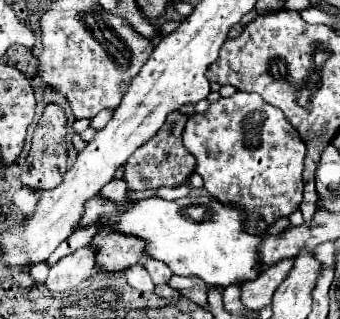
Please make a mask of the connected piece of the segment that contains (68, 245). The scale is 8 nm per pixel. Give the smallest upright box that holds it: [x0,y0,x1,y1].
[47,226,97,266]

